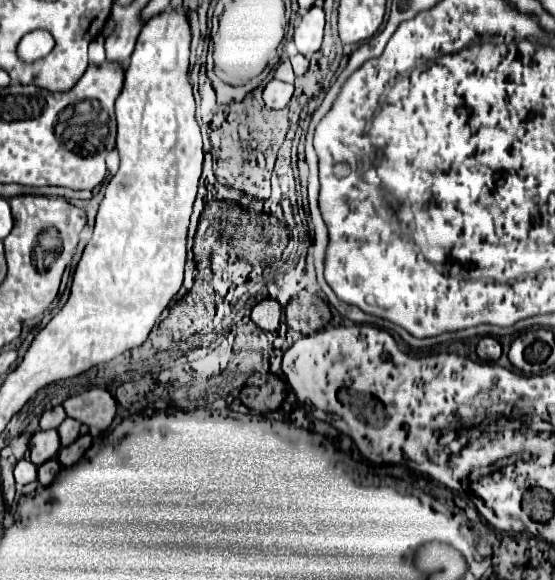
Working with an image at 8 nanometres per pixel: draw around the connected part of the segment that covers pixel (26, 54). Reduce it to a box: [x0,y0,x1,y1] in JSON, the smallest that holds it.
[17,30,54,60]

